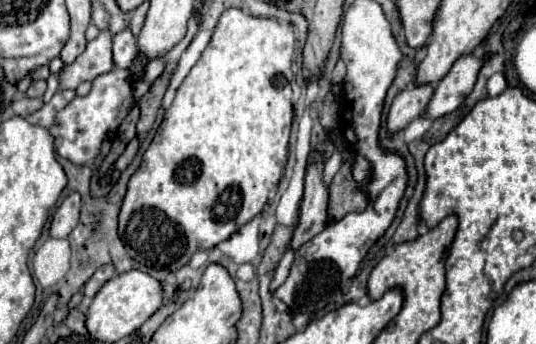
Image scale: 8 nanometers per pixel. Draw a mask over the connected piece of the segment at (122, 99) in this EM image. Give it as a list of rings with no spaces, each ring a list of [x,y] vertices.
[[[115,67],[113,71],[99,75],[93,81],[89,95],[75,97],[65,109],[61,109],[57,113],[55,123],[49,127],[49,133],[55,139],[57,153],[75,165],[91,165],[91,161],[99,153],[103,137],[111,131],[117,131],[119,123],[125,119],[125,115],[133,103],[131,91],[133,91],[131,73],[127,69]]]

